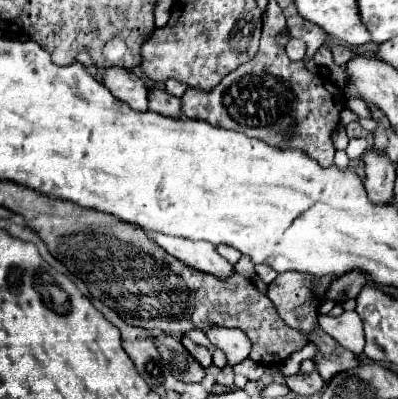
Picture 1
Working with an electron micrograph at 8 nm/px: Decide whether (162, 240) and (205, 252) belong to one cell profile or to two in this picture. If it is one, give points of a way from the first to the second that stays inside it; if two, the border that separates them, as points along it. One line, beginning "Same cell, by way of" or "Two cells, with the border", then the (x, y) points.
Same cell, by way of (183, 247)

